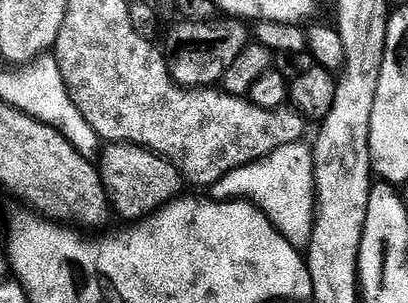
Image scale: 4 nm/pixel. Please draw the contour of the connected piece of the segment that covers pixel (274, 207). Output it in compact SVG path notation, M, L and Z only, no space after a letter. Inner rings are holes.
M294 142L277 148L269 156L226 174L220 182L210 187L209 194L215 200L250 200L296 248L306 247L316 204L312 147Z

